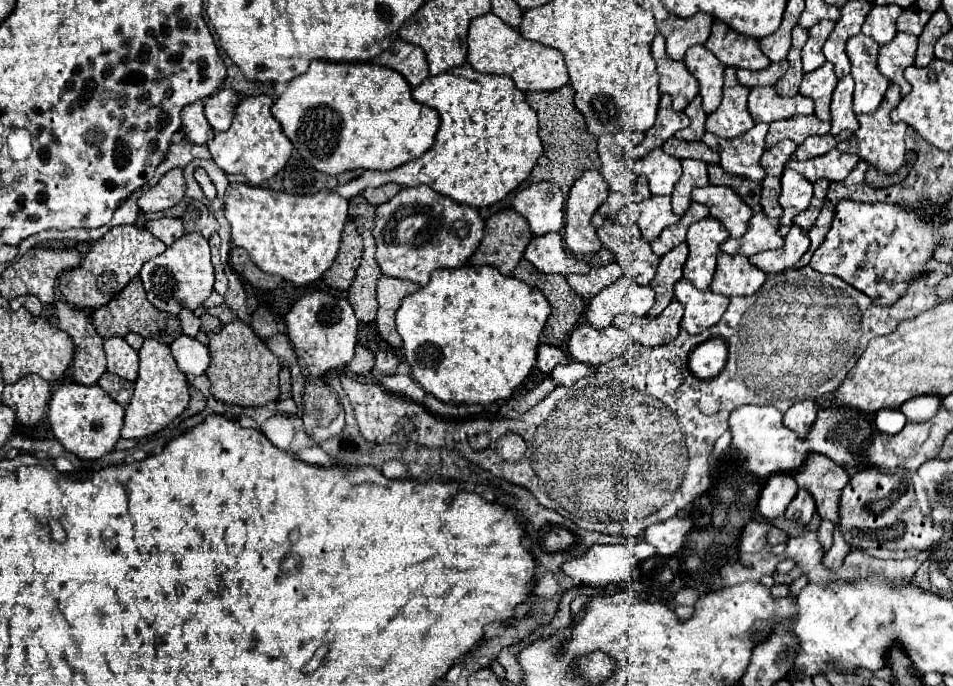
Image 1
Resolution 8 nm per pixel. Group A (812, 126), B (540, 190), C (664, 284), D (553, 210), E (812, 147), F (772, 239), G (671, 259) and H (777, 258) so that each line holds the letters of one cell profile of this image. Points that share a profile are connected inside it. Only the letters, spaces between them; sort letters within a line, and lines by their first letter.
A
B D
C G
E
F
H

